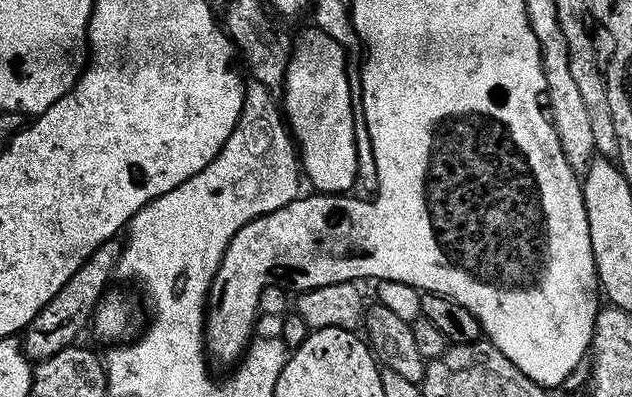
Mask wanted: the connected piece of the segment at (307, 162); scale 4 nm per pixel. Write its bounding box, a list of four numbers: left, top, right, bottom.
[282,27,360,195]

